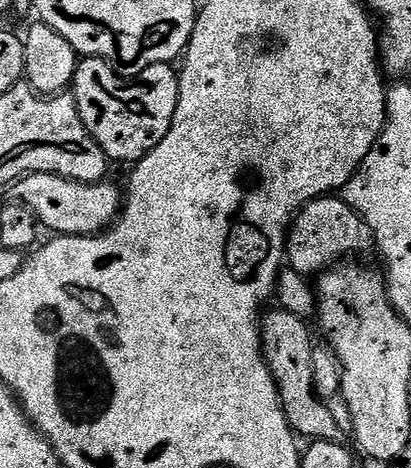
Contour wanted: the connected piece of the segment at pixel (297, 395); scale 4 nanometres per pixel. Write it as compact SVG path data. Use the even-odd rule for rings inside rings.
M274 308L274 313L266 312L261 318L261 349L265 353L265 362L277 384L281 396L281 406L289 420L294 434L302 438L318 441L341 441L343 432L328 404L317 395L313 385L313 351L315 340L302 318L291 315L286 309Z

